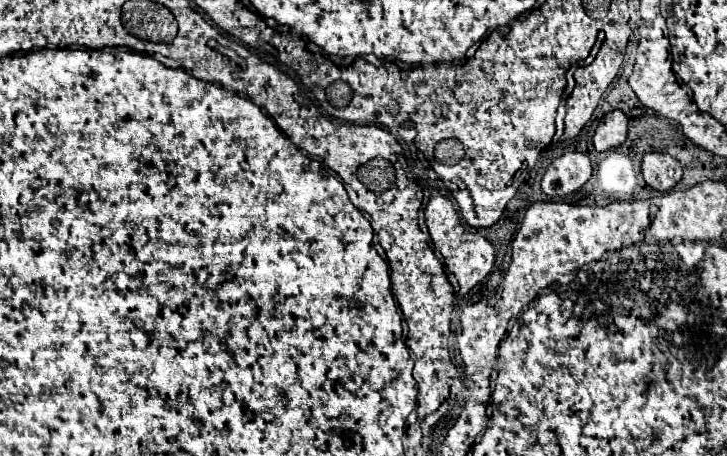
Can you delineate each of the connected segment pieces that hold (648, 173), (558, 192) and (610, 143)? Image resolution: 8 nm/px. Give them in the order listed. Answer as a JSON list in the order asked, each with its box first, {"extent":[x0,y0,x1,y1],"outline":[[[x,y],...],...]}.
[{"extent":[641,153,683,191],"outline":[[[647,153],[641,161],[641,173],[645,183],[657,191],[669,191],[683,173],[683,167],[677,159],[665,153]]]},{"extent":[541,151,593,199],"outline":[[[569,151],[547,167],[547,171],[541,179],[541,189],[551,199],[565,197],[565,195],[577,191],[581,185],[585,185],[587,179],[591,177],[591,171],[593,171],[593,167],[591,167],[591,161],[587,155]]]},{"extent":[593,109,629,151],"outline":[[[615,109],[609,111],[597,125],[597,131],[593,135],[593,145],[597,151],[607,151],[617,145],[621,145],[627,139],[627,127],[629,119],[623,111]]]}]

